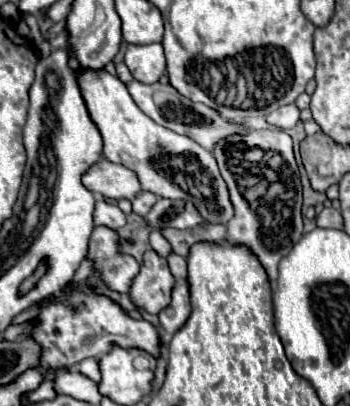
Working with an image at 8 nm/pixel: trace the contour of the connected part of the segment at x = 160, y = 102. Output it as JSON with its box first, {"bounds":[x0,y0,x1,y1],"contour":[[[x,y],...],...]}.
{"bounds":[126,80,246,150],"contour":[[[132,80],[126,84],[132,100],[136,102],[136,106],[148,114],[156,124],[160,126],[166,126],[178,134],[184,134],[184,136],[190,136],[192,140],[196,140],[198,144],[202,144],[206,150],[214,148],[214,144],[226,136],[230,136],[232,132],[246,132],[244,126],[238,126],[238,124],[230,124],[228,120],[224,120],[216,110],[204,106],[204,104],[198,104],[198,102],[190,102],[188,98],[180,96],[168,82],[162,84],[162,82],[156,82],[156,84],[142,84],[138,80]]]}

